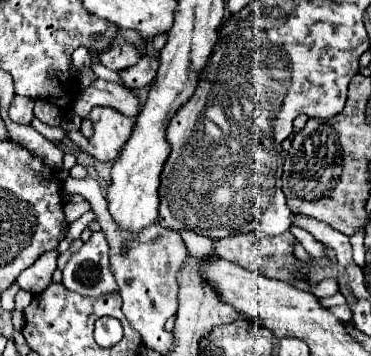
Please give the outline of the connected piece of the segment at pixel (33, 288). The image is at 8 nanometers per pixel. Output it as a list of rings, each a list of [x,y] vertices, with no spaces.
[[[50,250],[44,252],[30,268],[26,268],[20,276],[18,276],[18,286],[30,294],[38,294],[42,292],[46,286],[50,286],[52,282],[52,272],[56,270],[56,258],[58,252]]]

